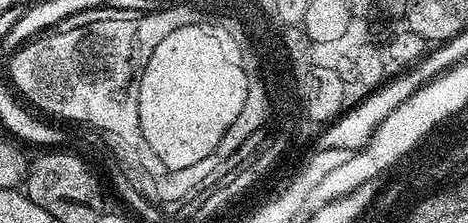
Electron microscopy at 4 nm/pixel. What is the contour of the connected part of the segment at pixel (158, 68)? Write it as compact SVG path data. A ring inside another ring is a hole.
M195 25L168 33L168 37L156 45L156 53L152 53L138 86L139 127L143 140L170 171L188 169L188 165L196 165L196 161L204 161L204 157L215 154L225 130L239 116L245 99L249 97L244 67L237 58L230 59L229 53L212 32L205 26Z

